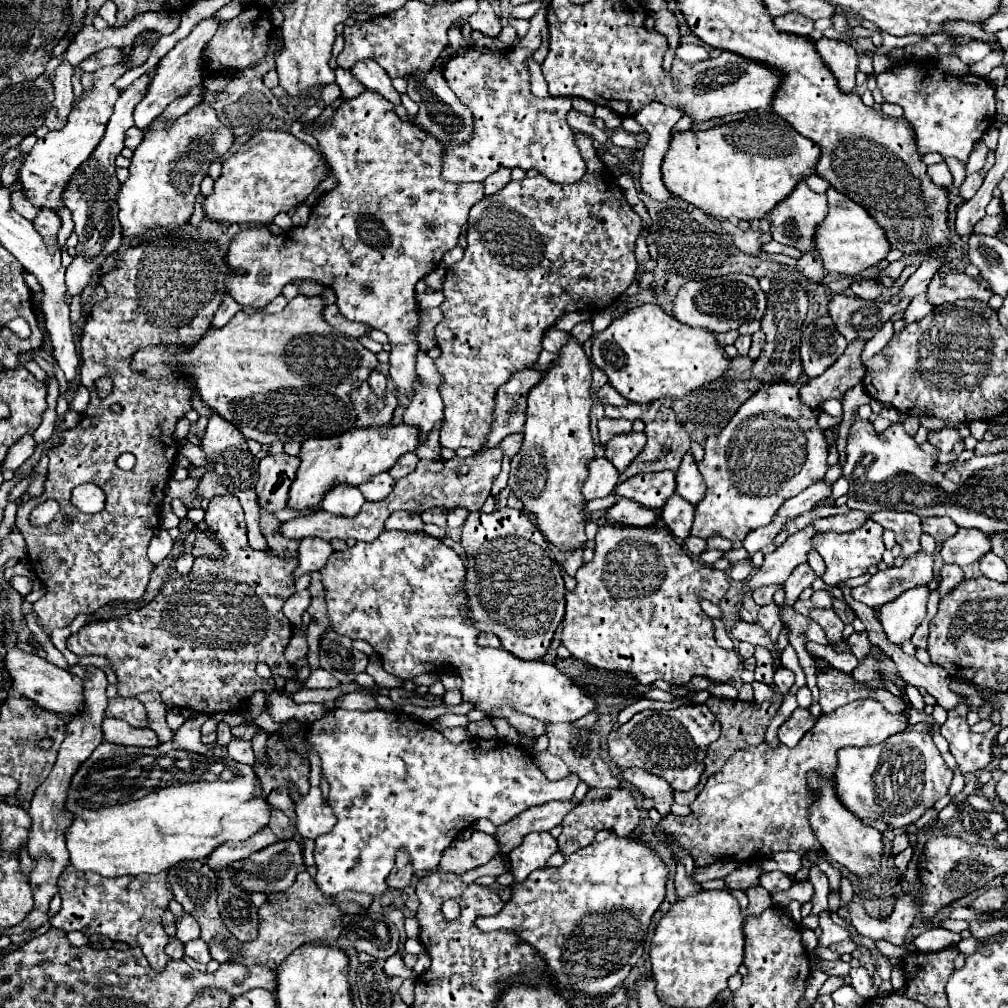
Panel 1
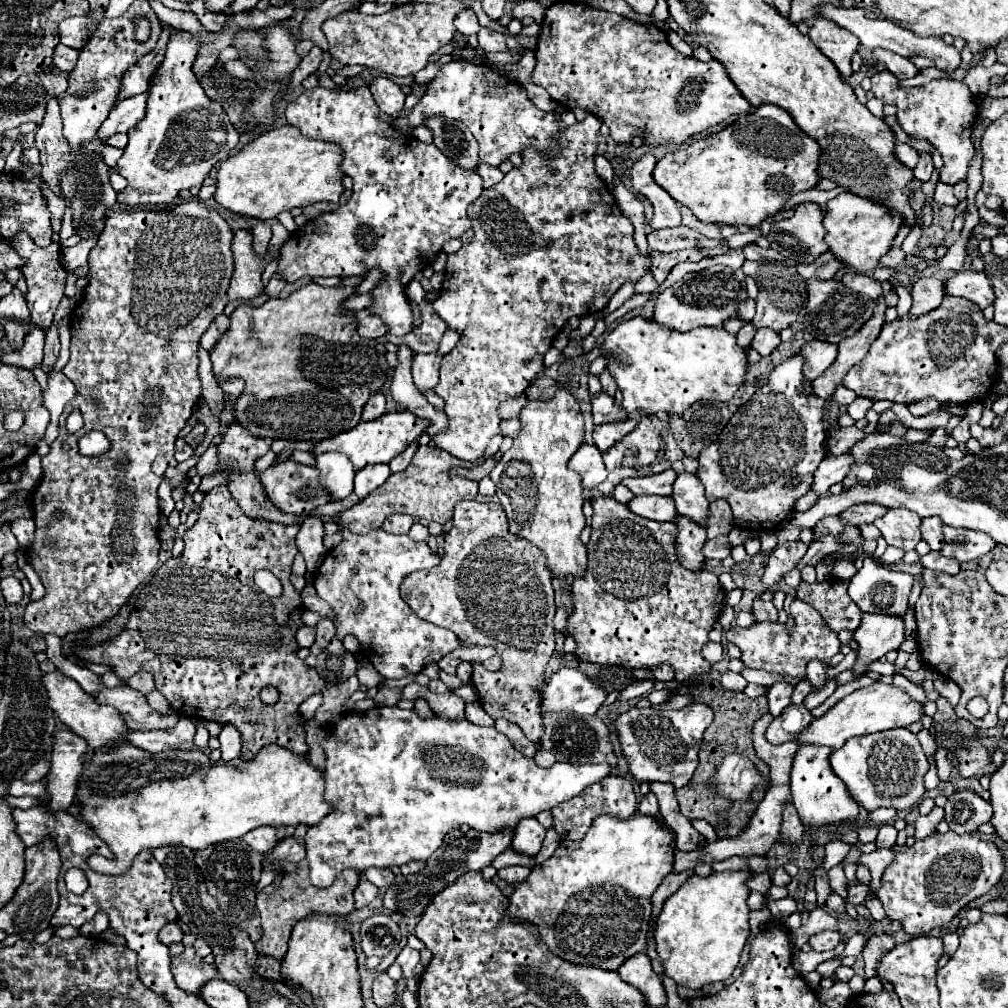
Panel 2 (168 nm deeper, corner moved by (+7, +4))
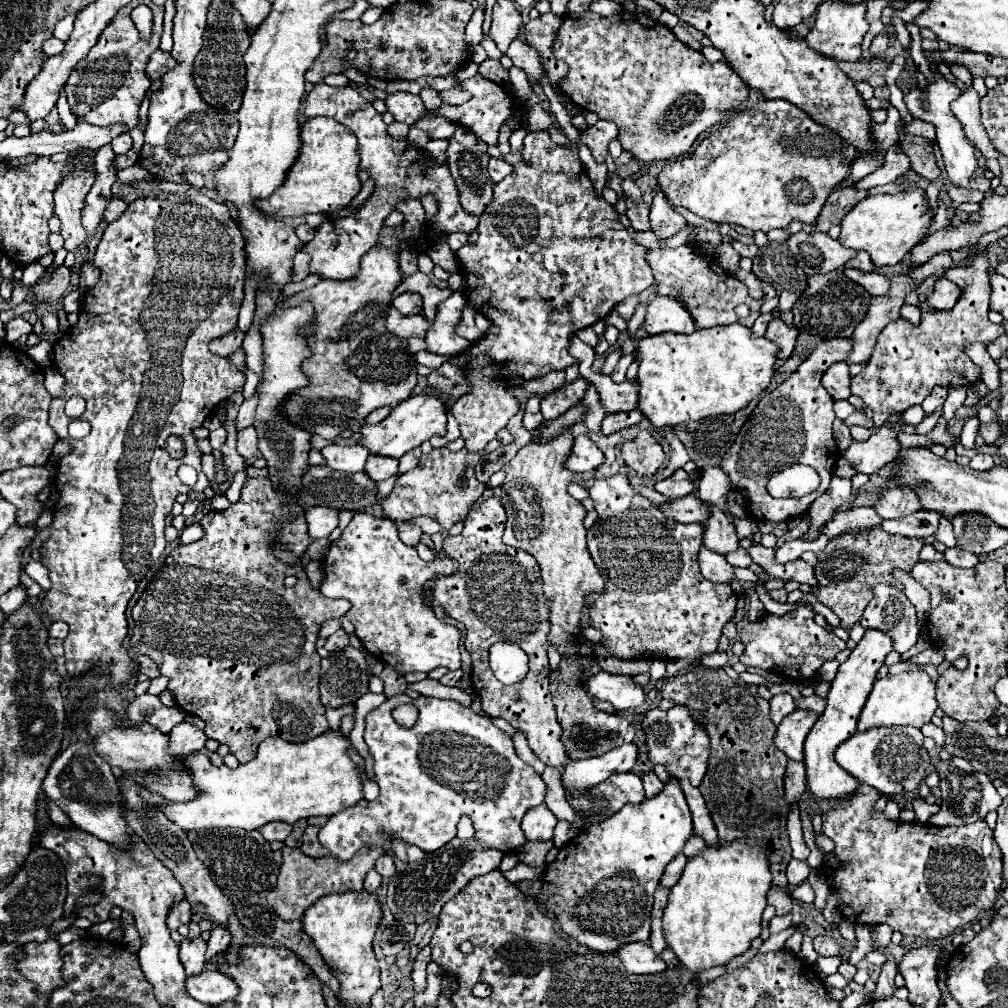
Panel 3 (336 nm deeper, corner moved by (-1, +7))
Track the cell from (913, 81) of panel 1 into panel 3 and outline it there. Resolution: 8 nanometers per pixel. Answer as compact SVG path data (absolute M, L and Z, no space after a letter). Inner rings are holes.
M941 72L935 74L935 82L931 82L925 90L909 90L905 94L905 104L909 108L909 112L919 118L919 120L925 120L929 124L935 126L935 132L937 132L937 144L943 152L943 162L945 162L945 170L947 170L947 176L951 180L953 186L963 186L963 188L975 188L975 190L981 190L981 192L987 192L989 190L989 180L981 174L977 176L975 170L977 170L977 156L975 156L975 146L971 144L971 140L965 136L965 130L963 130L963 124L957 120L957 116L951 112L951 102L957 100L961 94L961 90L951 84ZM921 98L925 100L927 106L921 106Z

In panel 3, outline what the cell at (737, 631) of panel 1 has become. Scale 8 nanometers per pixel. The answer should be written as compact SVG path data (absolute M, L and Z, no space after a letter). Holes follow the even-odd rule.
M799 606L783 616L769 614L759 624L757 634L745 640L745 652L739 660L745 666L757 666L767 672L779 672L791 680L809 680L815 676L815 672L825 660L833 660L843 648L845 642L835 636L835 632L815 622L815 612L809 606Z

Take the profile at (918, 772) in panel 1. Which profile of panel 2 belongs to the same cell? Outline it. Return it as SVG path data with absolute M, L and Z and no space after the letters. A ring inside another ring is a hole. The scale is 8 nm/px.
M893 729L853 737L841 749L831 753L829 763L835 775L847 785L851 797L869 811L879 807L893 807L899 811L911 809L925 795L923 777L929 771L929 761L921 749L917 735L909 729Z

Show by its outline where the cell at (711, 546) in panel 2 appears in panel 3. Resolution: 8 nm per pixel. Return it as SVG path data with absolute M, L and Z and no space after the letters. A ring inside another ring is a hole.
M737 548L735 552L727 554L725 558L727 558L727 562L731 566L743 566L743 568L747 568L751 564L751 556L749 556L749 552L745 548Z

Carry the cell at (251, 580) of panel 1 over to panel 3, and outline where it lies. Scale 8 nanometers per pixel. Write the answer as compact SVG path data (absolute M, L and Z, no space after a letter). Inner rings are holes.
M247 478L245 484L243 484L243 490L241 490L241 498L231 504L227 510L223 512L207 512L203 518L201 518L201 526L205 530L203 538L189 544L189 546L183 546L183 550L173 550L171 554L167 554L165 558L165 566L161 566L153 578L149 580L145 592L141 594L141 598L137 600L137 604L133 608L159 608L161 610L161 618L157 620L157 642L155 642L155 650L151 652L151 660L159 666L161 674L171 678L171 694L177 702L177 706L183 710L183 712L189 712L189 714L195 714L199 716L201 720L205 720L207 728L205 728L205 734L213 740L217 740L219 744L227 744L231 748L231 752L237 756L237 760L241 764L249 762L255 758L257 754L257 746L265 740L265 738L271 738L271 736L279 736L287 742L307 742L309 740L309 726L311 726L311 738L317 738L321 736L323 732L329 730L329 724L325 720L325 706L321 704L319 700L319 674L321 674L321 658L315 650L315 642L317 642L317 632L321 628L321 624L329 618L341 617L349 608L351 604L347 600L331 600L331 598L325 598L321 596L321 592L313 590L309 580L307 580L307 574L305 570L301 568L301 564L285 564L281 562L275 554L273 554L273 544L281 544L285 550L293 552L295 556L303 556L307 546L311 544L311 536L307 534L307 520L305 520L305 510L293 500L287 496L281 496L279 492L273 492L273 484L269 478ZM287 576L295 576L297 578L297 584L295 586L285 586L285 578Z

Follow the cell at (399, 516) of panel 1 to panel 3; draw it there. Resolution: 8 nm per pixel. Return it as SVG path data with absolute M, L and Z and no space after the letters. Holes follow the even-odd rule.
M401 522L401 524L397 524L397 528L399 528L399 536L405 544L409 544L409 546L419 544L419 538L421 538L421 528L419 526L415 526L411 522Z

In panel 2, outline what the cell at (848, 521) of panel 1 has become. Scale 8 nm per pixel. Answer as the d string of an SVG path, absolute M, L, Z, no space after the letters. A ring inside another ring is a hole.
M861 503L861 505L853 505L849 509L845 509L841 513L841 517L851 523L851 525L863 525L863 523L873 523L875 519L879 519L881 515L885 515L887 507L875 505L875 503Z

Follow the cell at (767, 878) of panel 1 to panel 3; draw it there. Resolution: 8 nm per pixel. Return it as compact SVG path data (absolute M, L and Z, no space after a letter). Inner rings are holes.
M791 860L789 866L787 866L787 880L791 886L799 886L801 882L807 880L811 868L807 866L807 862L801 862L801 860Z

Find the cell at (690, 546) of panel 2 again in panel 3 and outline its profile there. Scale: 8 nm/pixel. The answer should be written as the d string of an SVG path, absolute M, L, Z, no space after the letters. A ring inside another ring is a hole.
M701 546L697 560L699 560L699 570L707 580L711 580L711 582L731 582L731 580L735 580L733 568L731 568L731 564L727 564L725 556Z

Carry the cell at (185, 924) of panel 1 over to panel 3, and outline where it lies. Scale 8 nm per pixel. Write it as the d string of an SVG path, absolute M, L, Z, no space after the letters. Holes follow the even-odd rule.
M203 938L183 940L179 958L181 958L183 966L185 966L187 976L197 976L197 974L201 974L205 970L205 964L207 964L205 952L207 952L207 942Z

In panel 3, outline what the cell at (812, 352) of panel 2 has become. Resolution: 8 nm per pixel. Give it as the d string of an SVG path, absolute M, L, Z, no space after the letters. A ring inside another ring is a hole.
M835 362L823 374L821 384L827 388L827 392L833 396L833 400L847 400L851 396L849 380L851 380L851 376L849 376L847 362Z

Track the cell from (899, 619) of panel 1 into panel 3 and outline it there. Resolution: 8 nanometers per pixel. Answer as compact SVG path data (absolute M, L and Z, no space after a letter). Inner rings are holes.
M867 628L865 636L861 642L855 646L851 656L839 666L839 672L835 680L831 682L831 690L827 696L827 708L811 728L807 740L805 740L805 776L807 776L807 786L809 792L815 800L841 800L841 798L851 798L859 786L859 782L849 776L837 762L835 762L835 750L839 744L849 740L855 734L855 724L857 716L871 692L871 686L877 678L879 668L885 664L887 654L893 650L893 640L889 634L881 630Z

